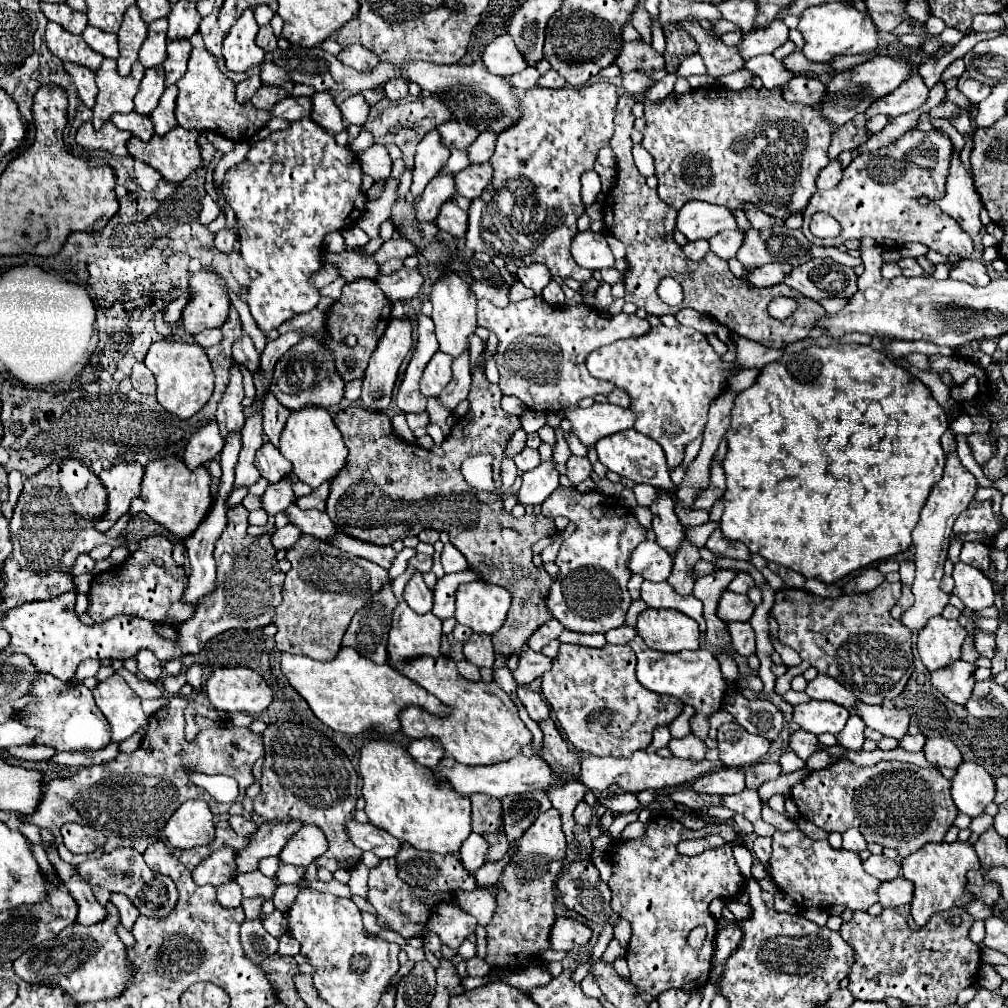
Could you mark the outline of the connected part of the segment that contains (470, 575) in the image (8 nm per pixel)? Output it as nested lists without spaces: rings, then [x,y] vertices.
[[[460,571],[460,573],[450,573],[444,575],[436,581],[434,587],[434,607],[432,613],[438,615],[440,619],[448,619],[454,615],[456,609],[456,589],[460,583],[468,583],[478,579],[478,573],[474,571]]]

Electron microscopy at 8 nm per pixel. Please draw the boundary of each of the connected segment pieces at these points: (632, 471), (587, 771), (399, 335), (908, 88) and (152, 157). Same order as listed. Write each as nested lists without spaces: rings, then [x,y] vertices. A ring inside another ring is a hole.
[[[626,429],[620,431],[618,435],[608,435],[606,439],[600,439],[596,443],[596,451],[598,451],[598,459],[614,473],[618,473],[620,477],[632,479],[634,483],[648,483],[654,487],[662,487],[662,489],[674,489],[676,485],[670,479],[670,471],[666,467],[666,457],[662,447],[658,447],[658,443],[650,437],[644,437],[642,433],[634,431],[634,429]]]
[[[636,751],[632,757],[628,759],[614,759],[614,757],[594,757],[588,755],[580,761],[580,773],[576,775],[578,783],[584,783],[588,789],[592,791],[606,791],[610,785],[618,785],[622,791],[628,793],[638,793],[644,789],[666,789],[666,787],[676,787],[682,785],[686,781],[694,781],[700,775],[722,767],[722,763],[710,763],[710,761],[684,761],[678,757],[672,759],[664,759],[656,753],[648,753],[648,751]]]
[[[392,319],[390,325],[386,327],[382,339],[378,341],[378,347],[374,349],[374,355],[370,357],[368,369],[364,373],[364,385],[362,385],[362,397],[360,399],[362,399],[366,409],[372,409],[372,411],[388,409],[394,381],[398,377],[398,369],[400,369],[404,357],[408,355],[410,347],[412,347],[412,323],[408,319]]]
[[[914,73],[906,83],[902,83],[898,89],[894,89],[890,95],[878,99],[870,107],[870,111],[866,111],[866,119],[872,119],[878,113],[896,117],[896,115],[902,115],[908,111],[916,111],[926,103],[928,91],[930,89],[924,85],[922,77],[918,73]]]
[[[174,127],[170,129],[166,135],[152,135],[152,139],[148,143],[144,143],[138,137],[132,137],[128,141],[128,153],[134,159],[140,159],[148,165],[152,165],[166,181],[172,183],[180,183],[184,181],[198,165],[200,165],[200,145],[198,145],[198,137],[200,131],[186,131],[182,127]]]

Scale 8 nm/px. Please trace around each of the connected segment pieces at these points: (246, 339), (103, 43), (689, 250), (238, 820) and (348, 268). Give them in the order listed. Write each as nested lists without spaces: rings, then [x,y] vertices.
[[[242,331],[242,335],[234,341],[234,347],[232,347],[232,355],[234,355],[234,361],[238,361],[240,365],[244,365],[250,375],[258,375],[262,373],[260,369],[260,353],[256,351],[250,335],[246,331]]]
[[[86,27],[82,33],[82,39],[98,53],[102,53],[104,57],[110,59],[118,59],[118,41],[116,35],[110,35],[106,31],[98,31],[96,27]]]
[[[700,239],[700,241],[690,241],[690,243],[686,243],[682,249],[684,249],[684,255],[686,255],[688,259],[698,261],[698,259],[702,259],[702,257],[710,251],[710,245],[708,245],[706,239]]]
[[[232,815],[228,821],[230,821],[232,829],[234,829],[238,835],[250,835],[250,833],[254,833],[254,829],[256,829],[256,823],[254,823],[254,821],[248,821],[248,819],[240,817],[240,815]]]
[[[324,251],[324,259],[334,261],[340,267],[340,275],[346,277],[348,281],[356,281],[362,277],[376,277],[378,275],[378,265],[372,261],[372,257],[366,255],[356,255],[356,253],[328,253]]]

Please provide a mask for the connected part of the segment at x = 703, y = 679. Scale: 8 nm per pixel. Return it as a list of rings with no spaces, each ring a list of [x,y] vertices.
[[[636,637],[630,643],[630,647],[634,649],[634,653],[638,657],[638,667],[636,667],[638,681],[646,689],[650,689],[654,693],[674,695],[674,697],[682,699],[686,705],[692,705],[694,707],[694,715],[690,719],[690,731],[692,731],[692,735],[696,735],[702,741],[708,739],[708,731],[710,731],[708,719],[710,719],[712,713],[720,711],[720,701],[724,699],[728,689],[752,689],[752,691],[760,691],[762,689],[762,681],[756,677],[756,673],[740,675],[732,683],[728,683],[722,677],[722,673],[720,673],[718,659],[708,649],[680,651],[680,653],[662,653],[662,651],[650,649],[640,637]]]

